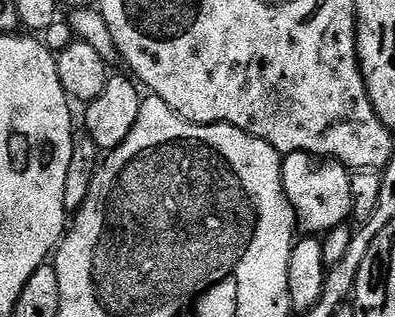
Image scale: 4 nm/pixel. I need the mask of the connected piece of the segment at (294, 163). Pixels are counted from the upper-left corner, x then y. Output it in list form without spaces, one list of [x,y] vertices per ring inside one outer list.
[[[306,151],[291,153],[281,160],[283,189],[293,206],[297,226],[302,232],[317,237],[335,229],[341,223],[349,223],[353,213],[351,185],[353,175],[350,168],[344,167],[335,159],[320,155],[308,155]]]

